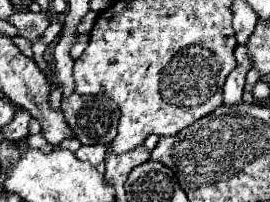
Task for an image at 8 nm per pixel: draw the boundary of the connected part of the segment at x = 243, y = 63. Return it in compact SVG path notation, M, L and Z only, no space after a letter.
M244 46L236 48L236 60L238 60L238 66L230 72L230 76L226 78L226 84L224 84L224 102L222 104L226 104L226 106L242 102L244 76L250 70L250 58L246 56Z

